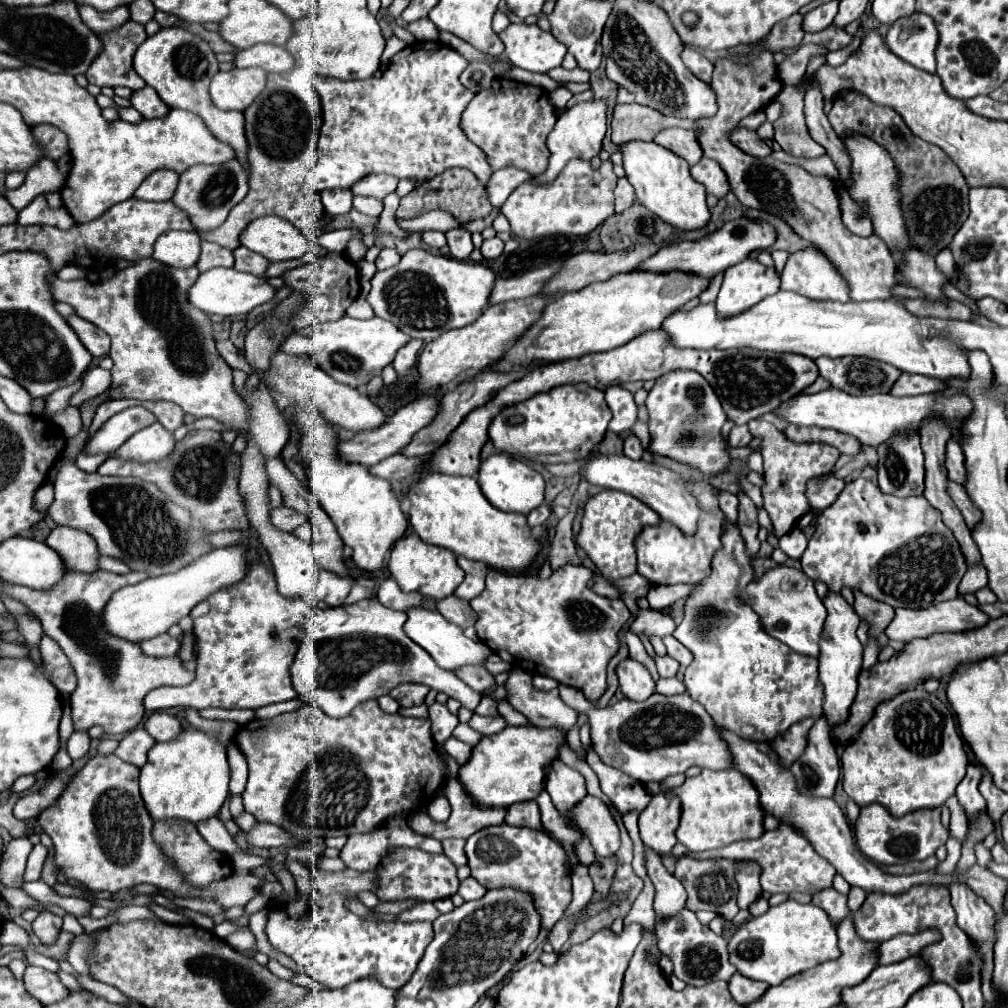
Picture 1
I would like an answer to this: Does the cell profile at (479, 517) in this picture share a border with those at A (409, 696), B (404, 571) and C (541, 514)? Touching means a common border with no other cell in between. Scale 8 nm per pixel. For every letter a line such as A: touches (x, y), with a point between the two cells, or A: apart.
A: apart
B: touches (433, 543)
C: touches (529, 525)

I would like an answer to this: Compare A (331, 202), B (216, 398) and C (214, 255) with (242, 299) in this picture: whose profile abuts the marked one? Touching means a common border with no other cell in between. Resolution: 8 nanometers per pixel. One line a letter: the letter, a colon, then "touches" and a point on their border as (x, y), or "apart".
A: apart
B: touches (190, 302)
C: touches (215, 267)

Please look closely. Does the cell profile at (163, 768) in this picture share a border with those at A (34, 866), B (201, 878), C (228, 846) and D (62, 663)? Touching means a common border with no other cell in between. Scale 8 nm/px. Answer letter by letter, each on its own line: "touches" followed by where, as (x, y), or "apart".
A: apart
B: touches (176, 818)
C: touches (207, 819)
D: apart

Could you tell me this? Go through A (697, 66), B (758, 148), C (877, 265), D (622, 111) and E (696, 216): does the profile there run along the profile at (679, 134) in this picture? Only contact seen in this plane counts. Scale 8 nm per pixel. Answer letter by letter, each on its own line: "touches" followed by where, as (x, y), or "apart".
A: apart
B: apart
C: touches (699, 144)
D: touches (671, 126)
E: touches (672, 151)

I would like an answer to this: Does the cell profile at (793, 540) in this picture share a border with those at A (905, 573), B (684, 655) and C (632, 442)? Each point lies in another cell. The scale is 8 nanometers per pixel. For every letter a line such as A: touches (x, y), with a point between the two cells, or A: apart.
A: touches (804, 550)
B: apart
C: apart

